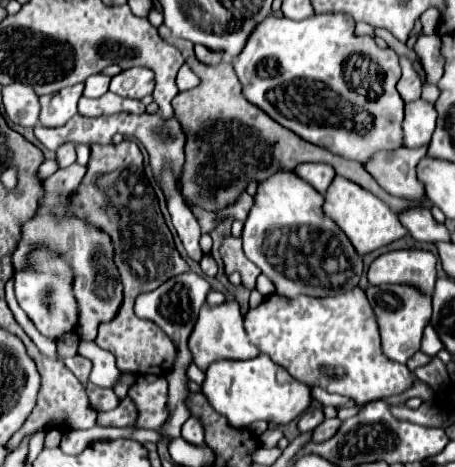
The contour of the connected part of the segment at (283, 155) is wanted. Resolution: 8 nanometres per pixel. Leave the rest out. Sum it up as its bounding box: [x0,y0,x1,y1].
[173,39,417,213]

